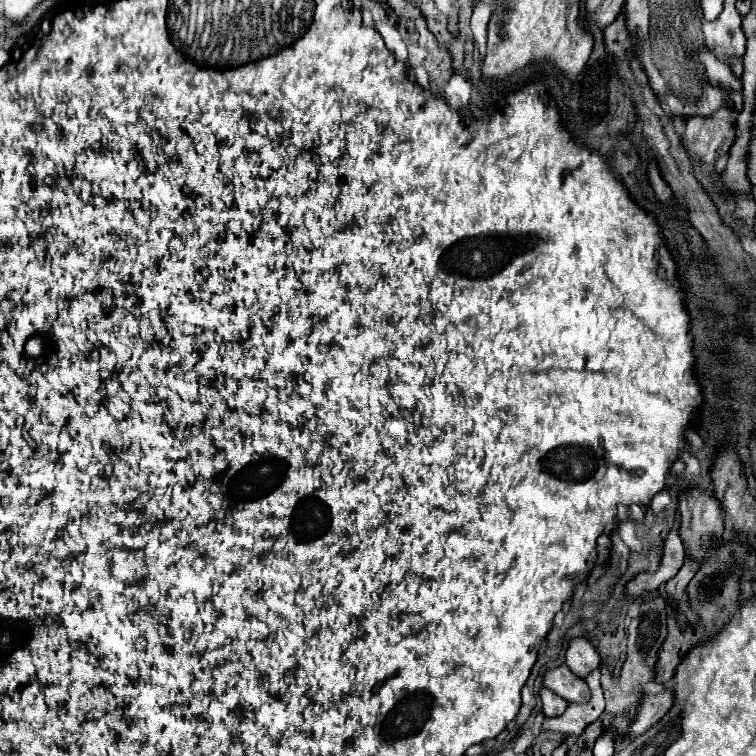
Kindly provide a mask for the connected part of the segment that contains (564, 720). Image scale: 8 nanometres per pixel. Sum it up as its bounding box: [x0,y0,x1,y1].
[543,672,605,736]

